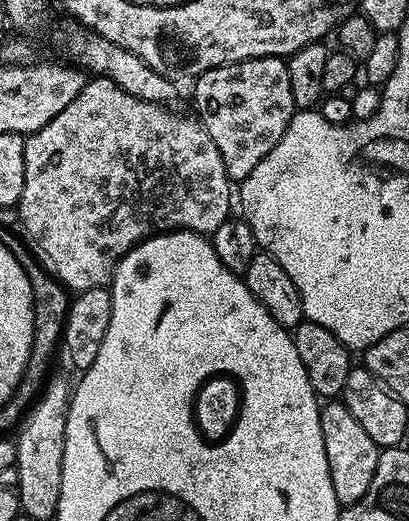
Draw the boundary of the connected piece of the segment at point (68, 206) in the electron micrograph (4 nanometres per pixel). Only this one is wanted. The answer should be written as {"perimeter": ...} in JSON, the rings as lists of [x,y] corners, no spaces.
{"perimeter":[[[93,76],[78,91],[74,103],[66,107],[66,111],[58,111],[46,127],[37,133],[27,134],[24,142],[26,155],[26,179],[22,183],[22,195],[18,212],[20,212],[20,225],[24,228],[24,237],[28,240],[27,248],[40,262],[41,268],[51,274],[68,291],[83,291],[85,289],[102,289],[111,282],[116,262],[123,259],[134,246],[157,233],[167,233],[173,229],[189,229],[195,233],[211,235],[222,227],[234,209],[234,185],[230,180],[226,167],[222,163],[222,155],[218,155],[218,147],[214,147],[214,139],[205,131],[195,116],[179,117],[171,113],[171,108],[155,105],[149,101],[138,99],[122,91],[110,79]]]}

